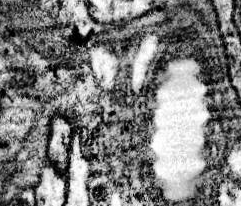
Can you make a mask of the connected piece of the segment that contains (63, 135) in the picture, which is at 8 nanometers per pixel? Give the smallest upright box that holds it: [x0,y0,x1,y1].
[49,117,71,175]

